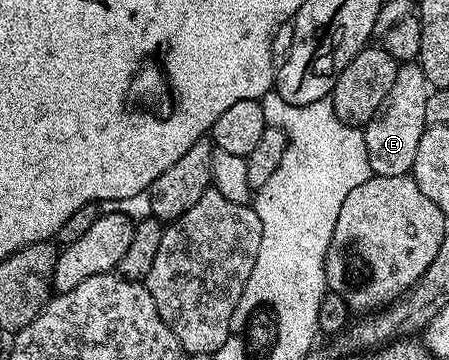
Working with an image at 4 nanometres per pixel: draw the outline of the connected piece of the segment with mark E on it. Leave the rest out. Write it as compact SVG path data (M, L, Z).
M418 63L400 64L397 79L393 79L393 87L389 90L389 95L385 95L385 103L377 107L373 119L363 129L365 151L374 176L410 174L413 159L417 159L417 143L421 143L421 135L428 127L425 99L429 99L431 91L432 88L425 79L425 71L421 71Z

